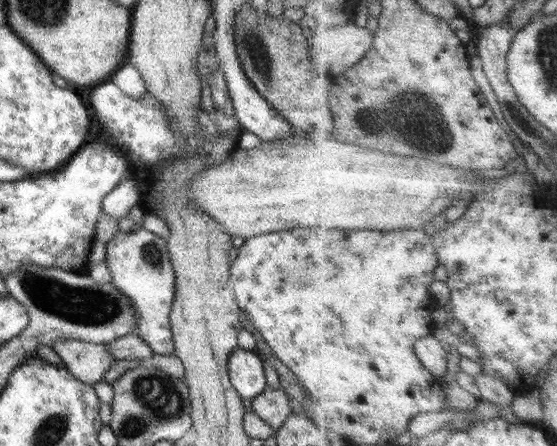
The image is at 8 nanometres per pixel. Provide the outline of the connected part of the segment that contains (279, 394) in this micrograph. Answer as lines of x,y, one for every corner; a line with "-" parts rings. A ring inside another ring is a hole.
267,384
263,393
252,399
253,413
256,413
260,419
266,420
275,430
277,430
295,410
298,410
298,407
286,397
286,393
284,392
281,387
276,389
274,386

